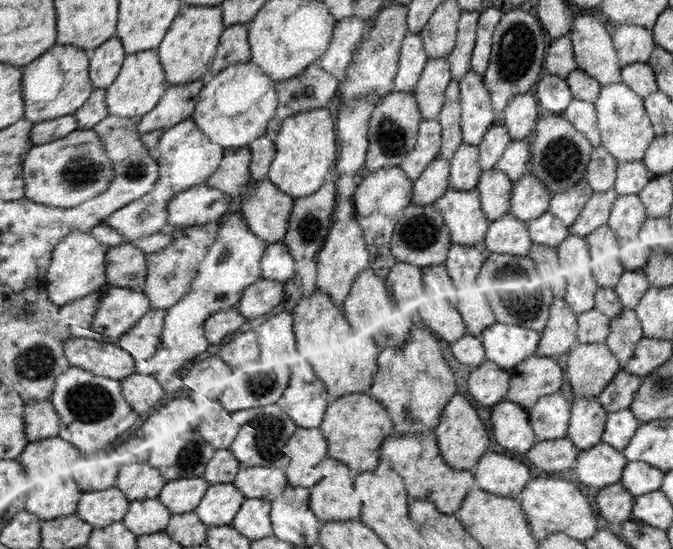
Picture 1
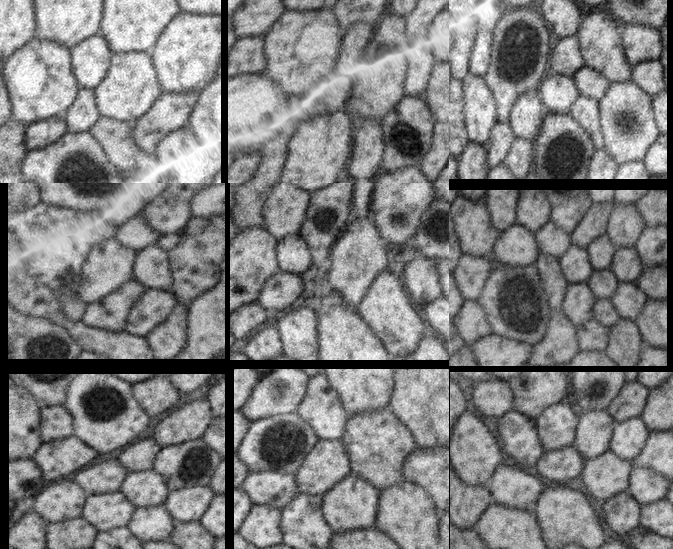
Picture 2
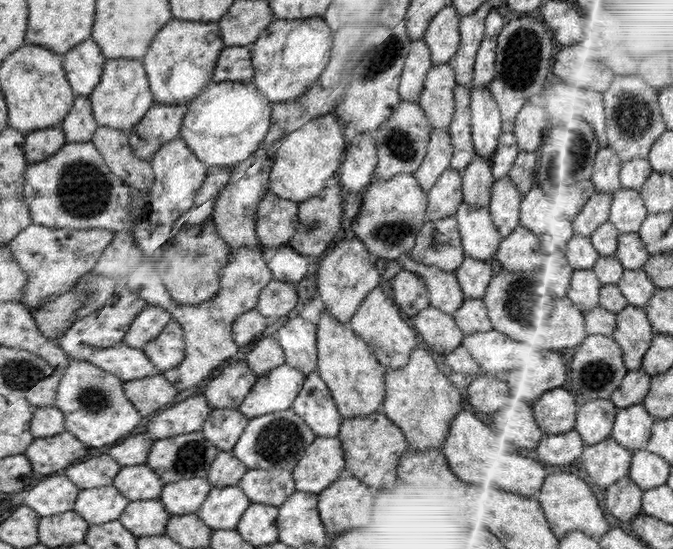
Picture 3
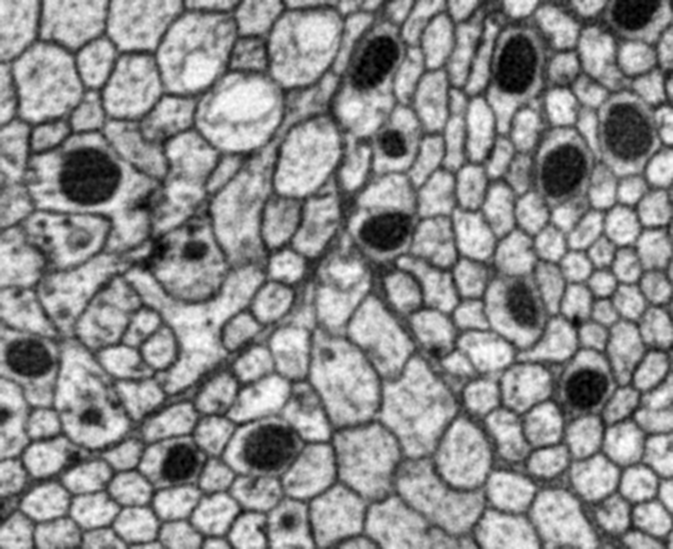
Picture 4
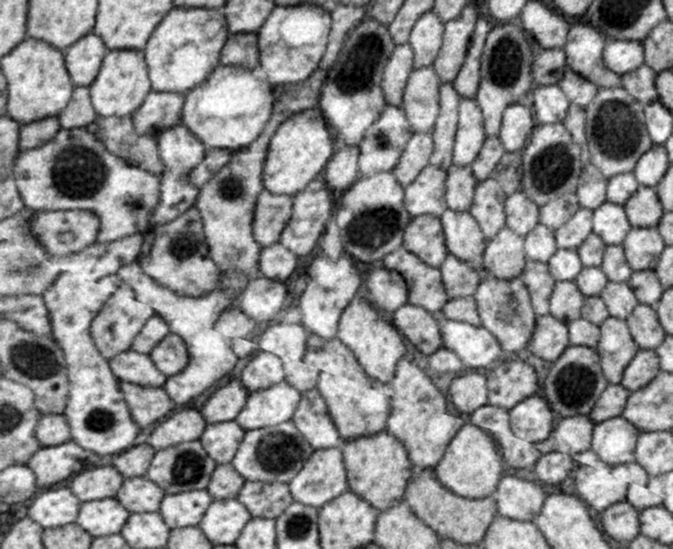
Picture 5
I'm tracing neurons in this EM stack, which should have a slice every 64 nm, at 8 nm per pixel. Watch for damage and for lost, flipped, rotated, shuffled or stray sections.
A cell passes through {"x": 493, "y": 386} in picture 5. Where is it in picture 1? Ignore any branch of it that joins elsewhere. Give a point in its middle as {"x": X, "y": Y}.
{"x": 531, "y": 381}

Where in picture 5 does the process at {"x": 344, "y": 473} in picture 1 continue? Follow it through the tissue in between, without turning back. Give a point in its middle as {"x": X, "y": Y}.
{"x": 348, "y": 523}

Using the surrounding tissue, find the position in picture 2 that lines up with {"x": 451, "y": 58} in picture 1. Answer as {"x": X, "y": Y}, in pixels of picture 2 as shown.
{"x": 451, "y": 54}

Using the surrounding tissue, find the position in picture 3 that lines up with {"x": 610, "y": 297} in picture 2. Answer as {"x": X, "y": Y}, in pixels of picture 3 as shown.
{"x": 617, "y": 281}

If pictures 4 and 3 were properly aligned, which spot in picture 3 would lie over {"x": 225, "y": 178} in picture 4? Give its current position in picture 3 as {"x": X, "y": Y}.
{"x": 209, "y": 191}

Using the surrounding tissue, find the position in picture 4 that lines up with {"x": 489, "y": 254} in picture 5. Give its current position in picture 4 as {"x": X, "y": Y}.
{"x": 498, "y": 258}

